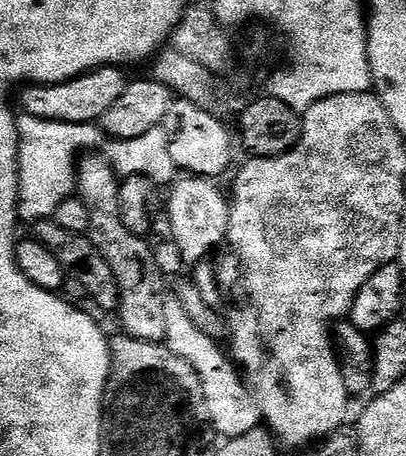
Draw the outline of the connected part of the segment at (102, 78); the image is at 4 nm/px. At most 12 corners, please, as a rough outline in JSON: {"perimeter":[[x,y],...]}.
{"perimeter":[[93,69],[59,85],[26,85],[22,110],[45,121],[101,122],[127,70]]}

